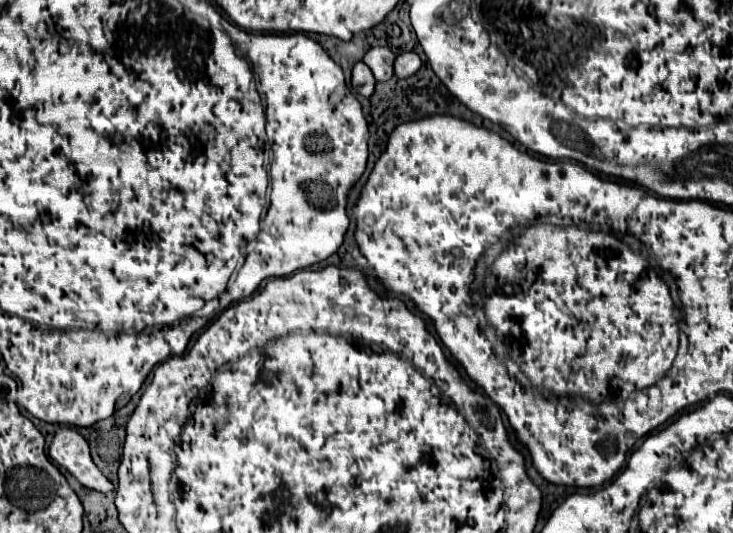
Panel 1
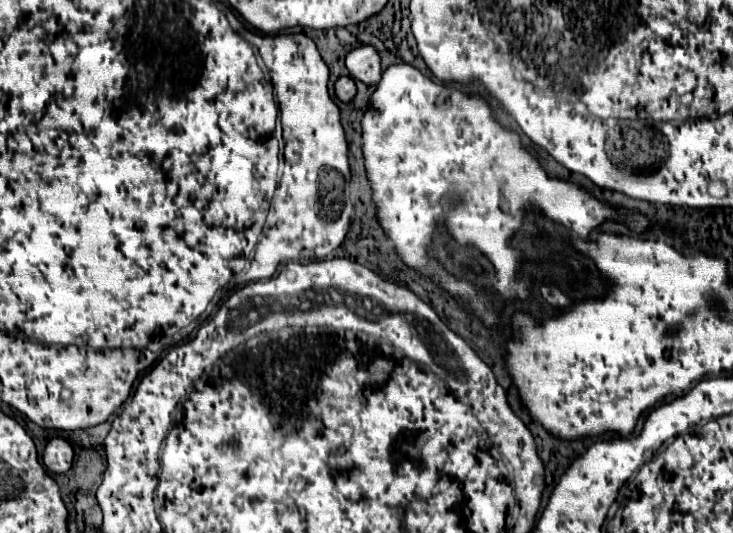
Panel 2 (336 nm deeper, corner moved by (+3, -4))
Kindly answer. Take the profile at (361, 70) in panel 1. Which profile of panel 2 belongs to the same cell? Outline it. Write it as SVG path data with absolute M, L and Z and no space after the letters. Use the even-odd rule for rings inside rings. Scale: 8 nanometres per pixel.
M350 76L338 78L336 84L334 84L334 94L336 94L336 98L338 98L340 102L350 102L350 100L354 98L354 94L356 94L356 84L354 84L354 80L352 80Z

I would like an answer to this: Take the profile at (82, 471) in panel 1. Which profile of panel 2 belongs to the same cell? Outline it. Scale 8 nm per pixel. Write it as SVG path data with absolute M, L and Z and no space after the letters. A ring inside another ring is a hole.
M52 438L46 444L44 454L42 454L44 466L54 474L68 472L72 466L72 458L74 458L74 450L72 450L70 442L66 442L64 438Z

